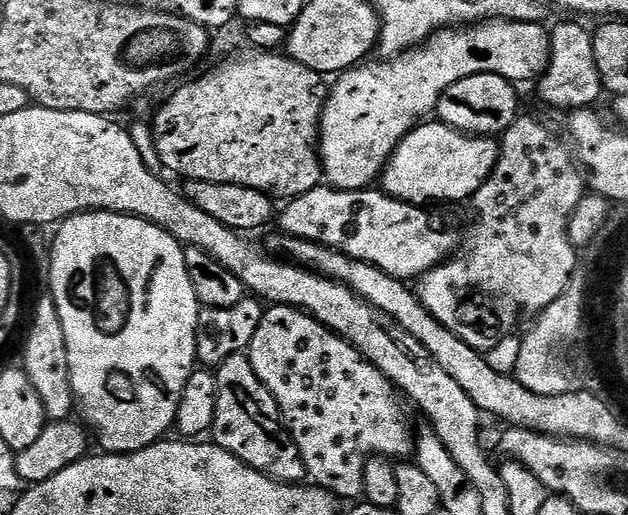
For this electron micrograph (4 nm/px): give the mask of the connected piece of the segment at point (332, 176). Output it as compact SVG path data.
M482 21L476 25L439 29L420 47L408 49L392 59L378 60L378 65L362 63L345 70L328 90L321 112L319 152L324 180L335 189L370 188L384 173L385 164L389 162L389 156L396 151L399 142L418 122L428 118L436 110L447 87L451 87L459 79L467 79L476 73L494 73L503 75L503 79L514 83L536 82L551 59L550 30L544 29L545 27L541 23Z

